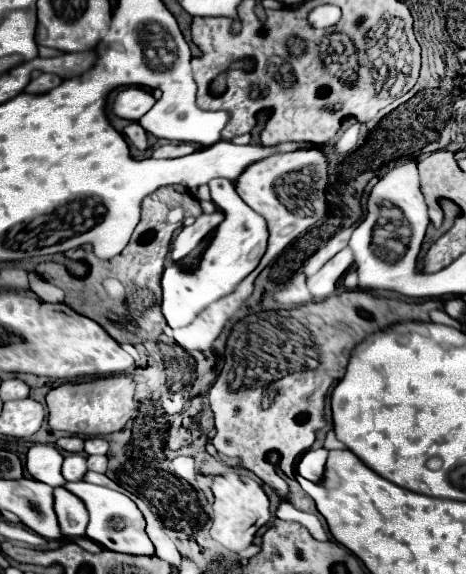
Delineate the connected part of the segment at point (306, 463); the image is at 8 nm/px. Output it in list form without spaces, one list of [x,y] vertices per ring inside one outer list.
[[[309,449],[303,459],[299,461],[297,465],[297,473],[303,475],[305,479],[313,481],[313,483],[319,483],[321,477],[323,477],[323,471],[325,471],[325,461],[327,461],[327,449]]]

